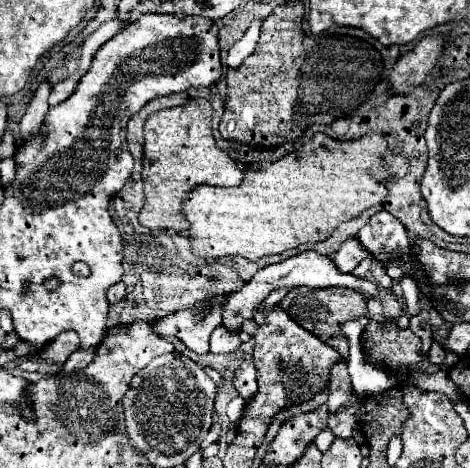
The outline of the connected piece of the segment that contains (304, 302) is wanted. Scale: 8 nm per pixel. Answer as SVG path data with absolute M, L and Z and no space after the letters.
M292 288L292 292L280 302L280 308L284 312L288 312L288 316L292 316L292 320L298 322L302 328L316 334L328 346L336 348L342 354L342 358L346 360L348 358L348 342L342 334L342 324L346 320L362 318L366 312L366 300L358 292L344 290L344 288L320 288L320 290Z

